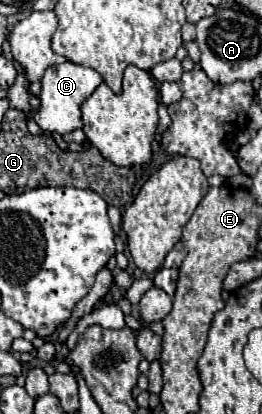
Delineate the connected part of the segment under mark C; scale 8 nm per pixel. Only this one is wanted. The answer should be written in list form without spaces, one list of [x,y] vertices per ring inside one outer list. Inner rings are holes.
[[[66,61],[62,65],[48,67],[44,77],[42,77],[42,93],[40,93],[42,107],[34,115],[34,121],[40,125],[42,131],[56,131],[60,135],[66,135],[66,133],[80,129],[82,127],[80,105],[86,97],[92,95],[92,91],[100,83],[102,83],[100,73],[96,73],[90,67],[82,67],[82,65],[76,65],[76,63],[70,63],[70,61]]]

